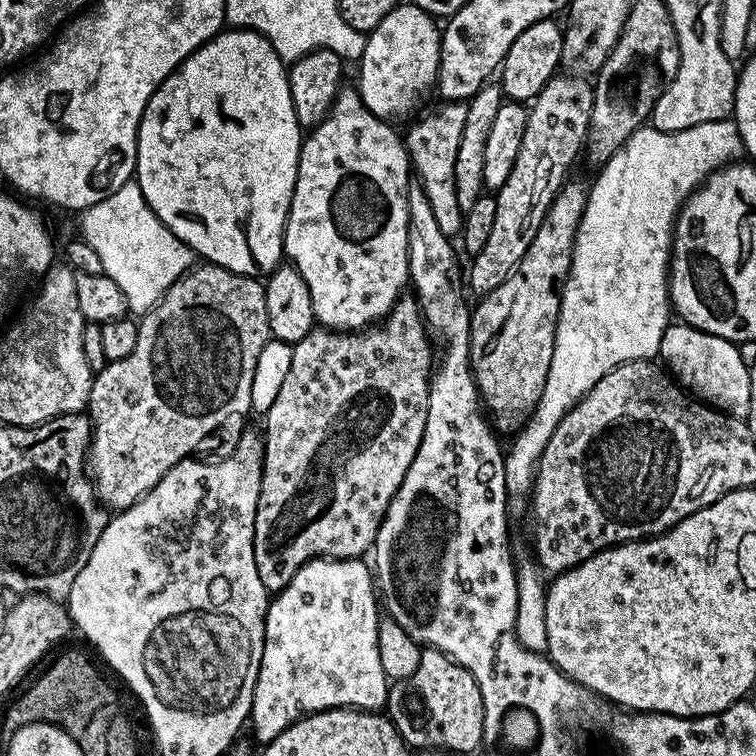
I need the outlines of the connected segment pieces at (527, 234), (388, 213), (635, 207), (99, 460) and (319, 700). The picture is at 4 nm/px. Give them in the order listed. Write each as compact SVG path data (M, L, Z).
M557 74L550 82L546 82L543 90L531 101L528 108L528 121L526 134L522 138L522 150L518 150L518 162L514 162L514 170L510 170L510 178L495 193L498 206L498 218L494 218L494 227L490 230L490 238L486 246L476 256L471 257L472 269L467 269L466 284L479 294L493 292L502 282L506 282L509 274L520 264L522 254L530 250L530 242L534 242L534 234L538 226L548 213L548 207L558 193L564 181L569 179L568 167L576 160L576 155L581 155L588 138L588 123L592 117L592 89L593 85L587 79L567 74Z
M344 86L324 121L303 137L300 146L298 178L284 227L284 256L310 286L316 324L338 332L355 332L383 321L409 283L410 161L401 133L399 136L392 128L389 121L379 120L366 110L355 87Z
M720 118L724 120L708 120L705 124L692 124L689 128L680 128L677 132L659 132L653 126L639 128L622 148L614 154L599 169L596 181L591 181L588 189L588 201L586 210L580 219L580 225L576 231L574 242L574 254L572 265L568 271L568 279L560 294L560 317L556 327L556 341L554 342L554 354L550 358L550 370L546 378L546 386L542 386L542 394L538 398L536 408L528 413L527 420L522 427L511 437L512 445L507 445L504 453L504 469L506 470L506 490L508 491L508 511L513 517L520 516L529 511L530 497L532 495L532 482L536 479L536 467L542 458L542 450L546 450L546 442L550 434L562 422L562 418L575 404L587 394L592 387L598 383L606 374L610 374L612 368L619 364L625 364L631 360L652 360L659 357L662 334L668 329L670 323L670 301L668 299L668 261L672 255L672 227L676 225L676 213L679 212L681 204L707 180L711 172L716 172L726 164L739 161L744 152L744 143L740 140L740 132L736 128L736 121L732 118Z
M201 263L193 267L149 312L139 317L138 346L134 351L121 360L110 360L105 363L103 370L95 373L92 378L92 389L86 405L87 415L92 422L92 442L90 455L86 460L86 468L94 481L97 497L101 504L112 510L128 508L135 500L140 500L156 485L162 477L179 462L187 460L192 452L215 428L220 428L231 416L240 416L252 407L252 383L254 382L254 366L258 366L258 354L262 354L262 346L270 338L268 319L266 318L266 294L264 284L254 276L239 276L217 264Z
M360 558L308 560L298 574L290 578L288 585L271 597L264 616L264 649L250 717L250 728L252 724L252 732L261 745L278 738L278 734L295 720L315 712L331 708L362 708L366 712L375 712L387 705L390 681L382 670L382 658L378 658L378 626L382 612L378 607L373 569L369 565L367 568L364 562Z

